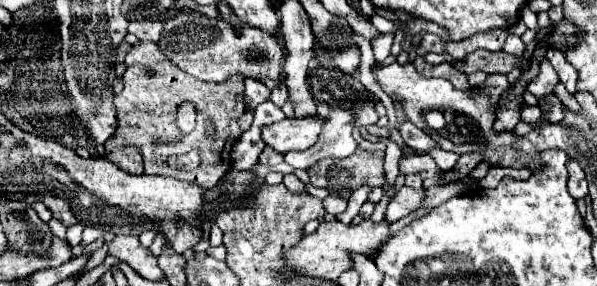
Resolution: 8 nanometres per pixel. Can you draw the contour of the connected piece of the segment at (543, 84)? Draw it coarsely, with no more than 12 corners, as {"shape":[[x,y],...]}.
{"shape":[[550,61],[540,63],[538,77],[528,83],[528,91],[544,97],[558,81]]}

